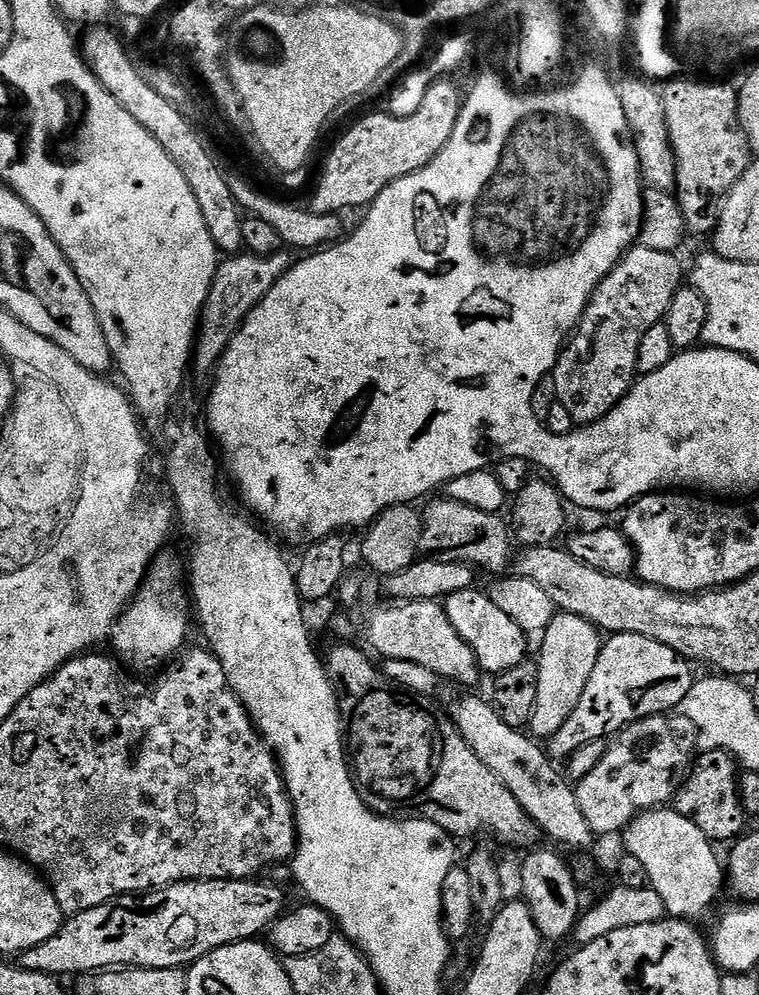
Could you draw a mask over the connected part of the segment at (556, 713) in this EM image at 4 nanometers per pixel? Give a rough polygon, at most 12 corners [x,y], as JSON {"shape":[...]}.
{"shape":[[560,612],[541,640],[530,732],[550,738],[570,718],[602,636]]}

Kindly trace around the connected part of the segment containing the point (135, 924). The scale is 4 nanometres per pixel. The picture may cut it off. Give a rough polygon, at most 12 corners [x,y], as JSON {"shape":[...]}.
{"shape":[[263,879],[180,880],[69,916],[19,967],[184,968],[284,912]]}

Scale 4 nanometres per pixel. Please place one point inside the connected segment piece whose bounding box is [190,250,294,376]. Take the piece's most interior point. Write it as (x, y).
(241, 281)

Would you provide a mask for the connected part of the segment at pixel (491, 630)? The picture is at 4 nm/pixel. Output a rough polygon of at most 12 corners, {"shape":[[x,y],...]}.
{"shape":[[473,586],[445,596],[446,618],[481,673],[525,663],[529,633]]}

